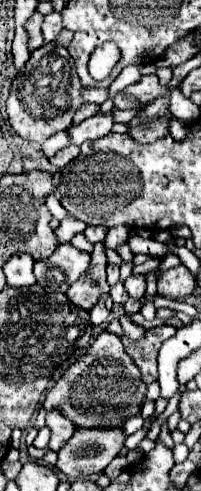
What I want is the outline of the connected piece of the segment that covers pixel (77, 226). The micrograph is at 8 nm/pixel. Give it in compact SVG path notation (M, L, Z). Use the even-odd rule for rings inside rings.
M68 217L68 219L64 219L64 221L60 223L60 227L58 227L54 233L56 233L58 243L68 243L76 233L82 233L84 229L86 229L86 225L84 225L82 221L76 221L76 219Z

